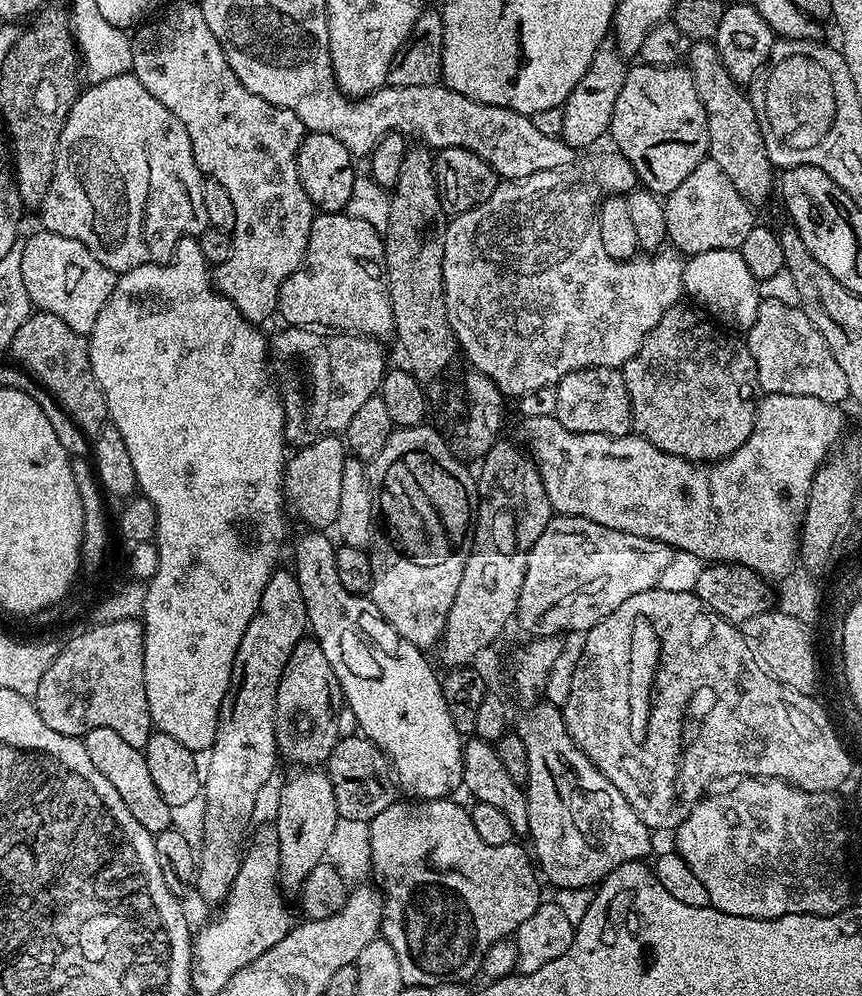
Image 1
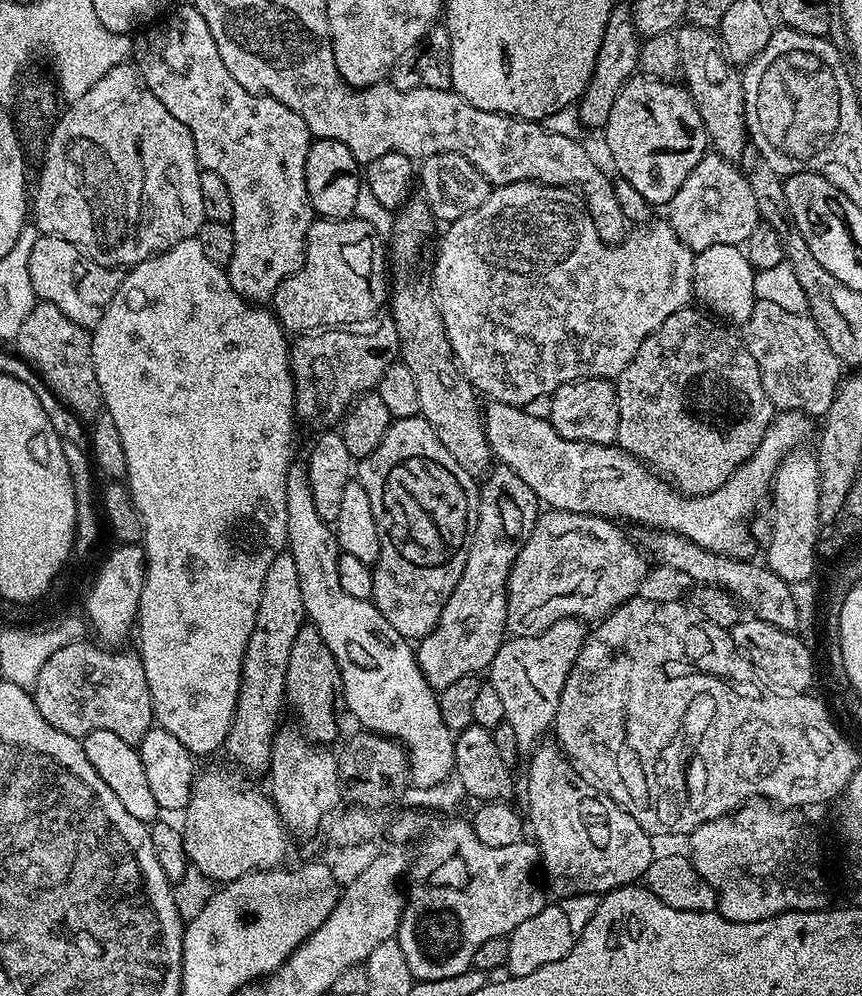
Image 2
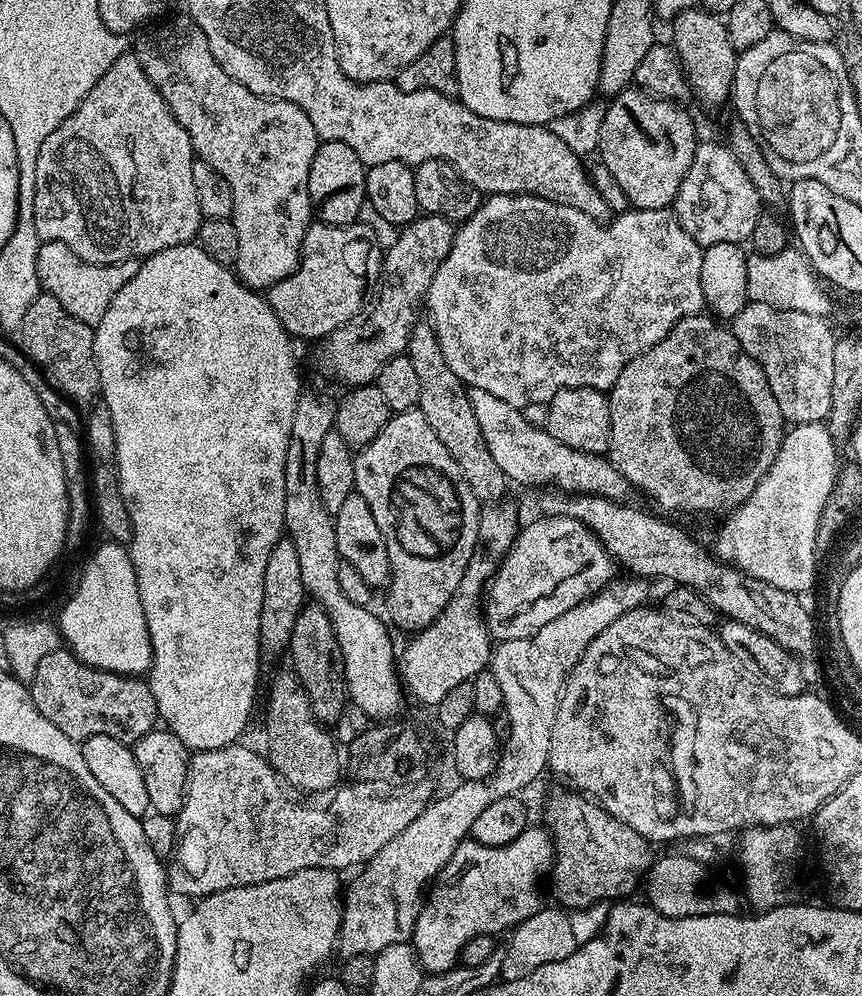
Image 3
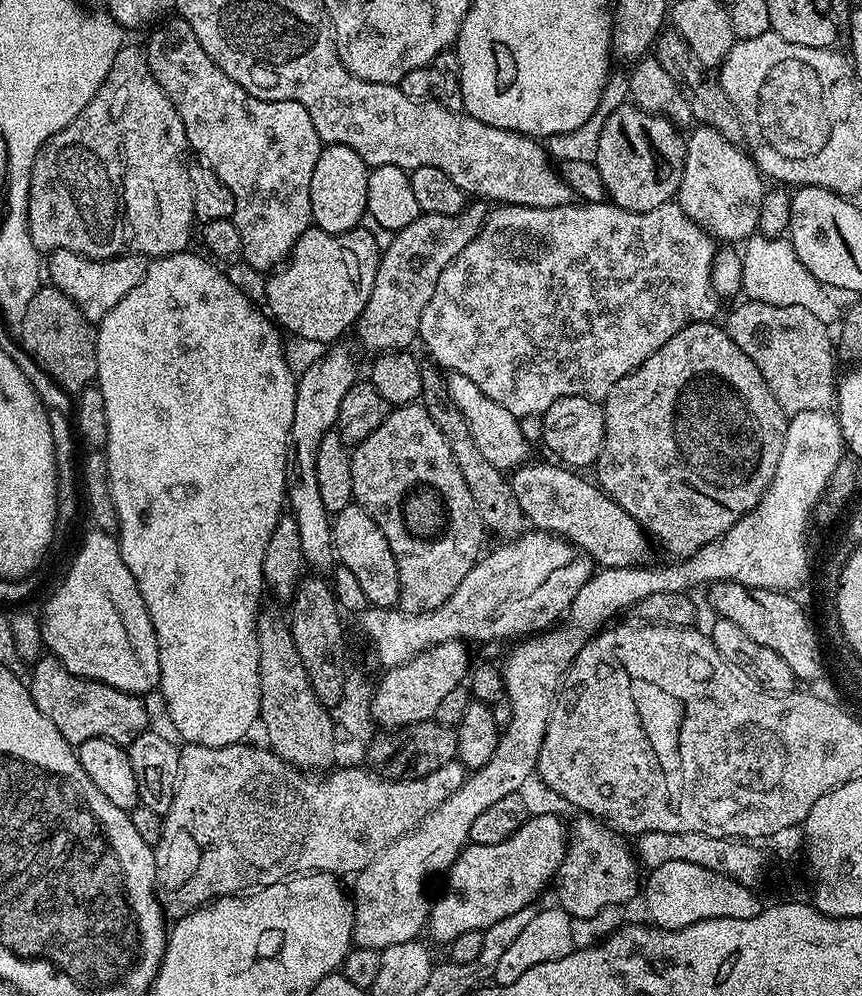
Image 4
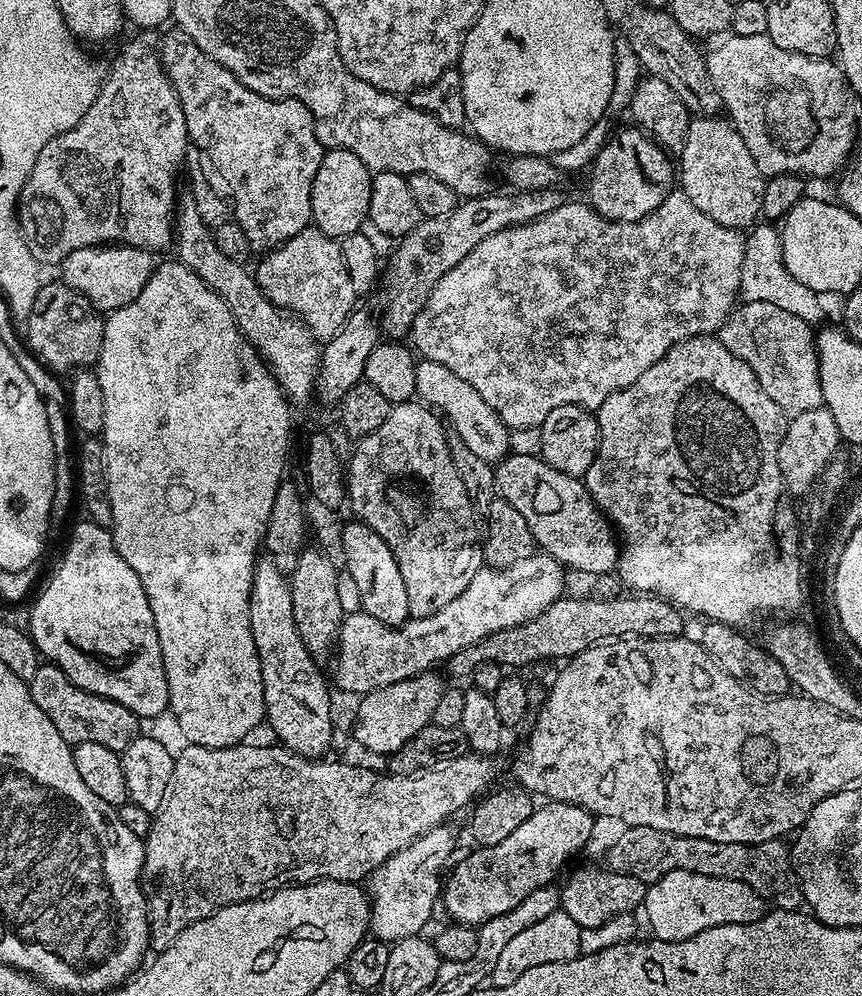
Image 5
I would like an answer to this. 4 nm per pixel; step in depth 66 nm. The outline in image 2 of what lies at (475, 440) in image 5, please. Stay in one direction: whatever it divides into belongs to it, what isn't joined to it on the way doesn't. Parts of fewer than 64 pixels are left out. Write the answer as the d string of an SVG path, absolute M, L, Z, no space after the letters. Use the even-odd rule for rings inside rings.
M489 403L483 409L484 429L488 444L492 447L493 457L501 465L515 470L524 479L526 486L534 490L541 505L558 512L577 512L587 516L602 516L606 520L621 522L629 520L632 524L645 524L643 527L657 532L677 532L682 538L702 546L708 552L721 552L724 556L744 558L749 555L752 544L748 541L748 528L744 520L752 516L752 511L760 504L760 499L769 495L776 470L784 463L786 457L803 442L804 436L812 432L813 417L803 412L780 410L773 415L770 426L754 454L728 481L718 490L707 492L704 496L686 496L681 494L663 476L652 471L642 460L631 456L629 452L616 444L595 444L594 442L574 442L562 438L554 430L552 421L543 415L535 416L532 410L525 410L515 404Z

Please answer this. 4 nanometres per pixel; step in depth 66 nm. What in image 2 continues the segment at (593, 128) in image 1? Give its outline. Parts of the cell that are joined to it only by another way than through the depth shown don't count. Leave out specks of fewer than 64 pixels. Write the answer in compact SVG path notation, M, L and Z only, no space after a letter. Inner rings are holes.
M613 7L610 18L606 22L604 41L598 50L594 74L578 101L580 122L585 129L603 129L604 123L610 118L610 110L614 106L614 98L618 98L624 83L637 75L641 43L642 37L636 30L636 23L632 21L631 7Z

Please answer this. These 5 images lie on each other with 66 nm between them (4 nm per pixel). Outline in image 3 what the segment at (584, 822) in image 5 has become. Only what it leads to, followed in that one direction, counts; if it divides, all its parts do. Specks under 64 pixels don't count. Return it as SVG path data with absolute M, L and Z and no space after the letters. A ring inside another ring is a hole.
M529 826L506 846L482 846L471 838L462 840L431 885L426 899L421 903L418 922L414 922L410 943L420 960L420 967L428 974L449 972L451 968L457 967L462 946L466 946L476 935L495 937L498 932L507 933L526 918L538 914L542 907L540 883L543 880L545 883L553 863L552 836L544 826Z

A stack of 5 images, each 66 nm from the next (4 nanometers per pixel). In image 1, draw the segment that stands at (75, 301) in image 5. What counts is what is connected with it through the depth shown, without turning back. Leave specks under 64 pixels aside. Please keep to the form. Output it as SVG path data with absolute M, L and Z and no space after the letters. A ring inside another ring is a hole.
M36 310L26 318L26 322L22 322L22 326L18 326L18 334L14 334L10 345L11 352L17 360L13 361L64 407L65 414L89 438L95 437L109 423L108 403L90 366L87 335L70 330L70 326L54 314Z

